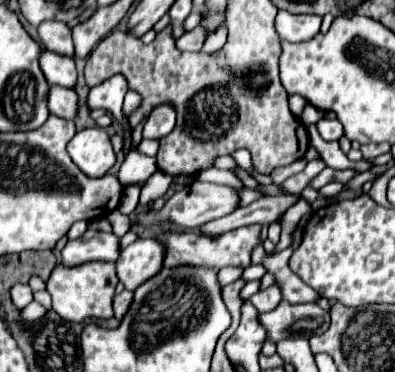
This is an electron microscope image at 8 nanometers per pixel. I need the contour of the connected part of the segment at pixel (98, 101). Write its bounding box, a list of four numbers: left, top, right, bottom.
[87,74,127,128]

